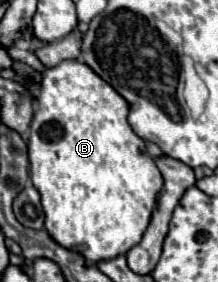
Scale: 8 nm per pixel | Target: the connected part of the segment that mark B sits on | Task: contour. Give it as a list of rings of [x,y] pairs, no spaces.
[[[65,60],[59,66],[51,68],[51,70],[43,70],[43,82],[41,82],[41,94],[39,94],[39,102],[37,102],[37,110],[35,116],[31,120],[31,128],[29,128],[29,162],[31,162],[31,182],[37,188],[39,196],[41,196],[41,206],[45,212],[45,230],[49,232],[49,236],[61,244],[67,250],[79,252],[85,258],[85,266],[95,266],[101,260],[111,260],[115,256],[125,254],[127,250],[131,250],[135,244],[139,244],[143,232],[149,226],[151,220],[151,212],[155,208],[157,202],[157,194],[163,186],[163,178],[159,168],[155,166],[155,160],[147,156],[145,152],[145,142],[131,130],[129,122],[127,122],[127,114],[129,114],[129,104],[125,102],[123,96],[119,96],[105,80],[101,80],[85,62],[79,60]]]

